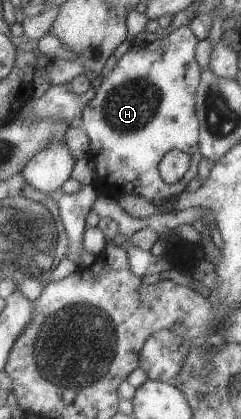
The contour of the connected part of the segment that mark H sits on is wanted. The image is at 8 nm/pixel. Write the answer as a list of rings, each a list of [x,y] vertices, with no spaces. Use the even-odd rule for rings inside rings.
[[[181,26],[168,32],[167,37],[144,43],[142,47],[132,47],[118,59],[112,73],[100,79],[95,87],[95,95],[82,109],[79,123],[88,137],[90,147],[88,159],[93,162],[96,176],[104,183],[116,185],[121,194],[140,195],[152,203],[166,202],[184,191],[191,180],[197,178],[196,167],[201,158],[198,149],[199,123],[195,114],[196,89],[200,79],[200,68],[194,59],[197,39],[190,27]],[[176,150],[190,157],[186,173],[174,183],[166,183],[159,174],[158,162],[166,151]]]

